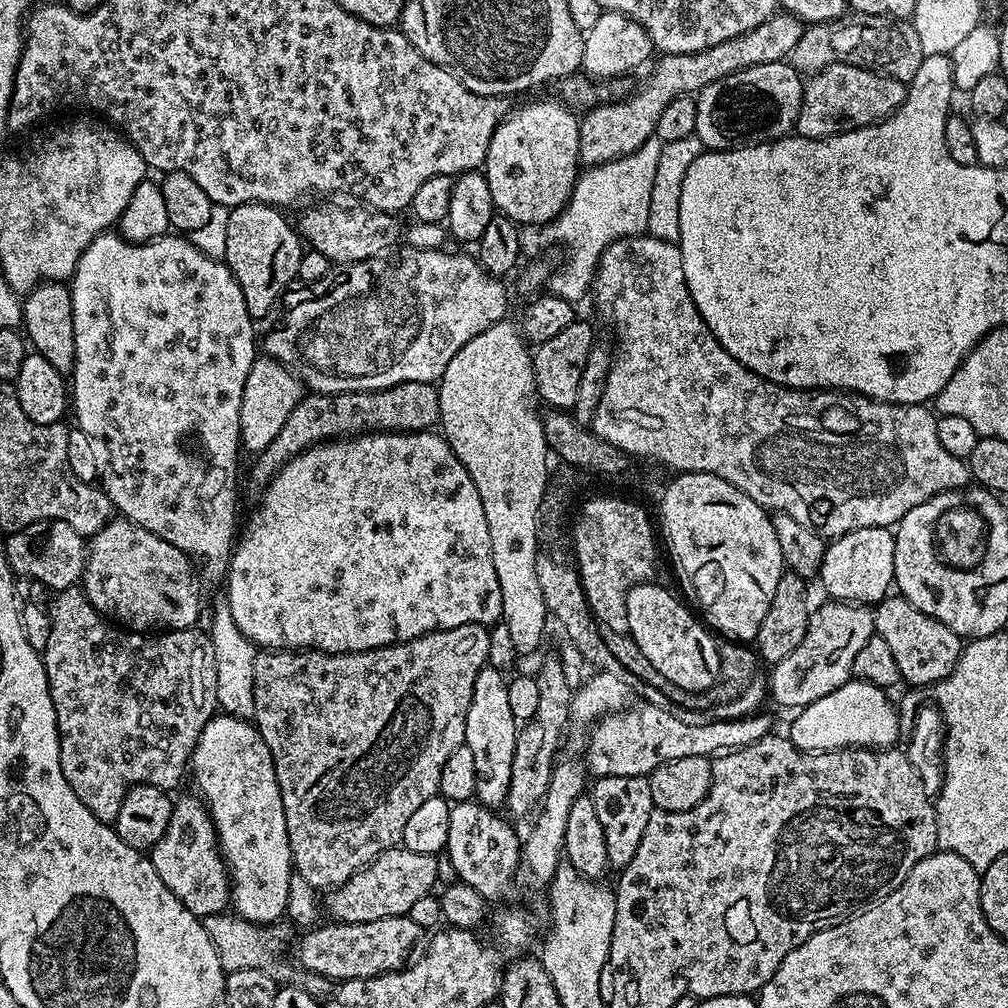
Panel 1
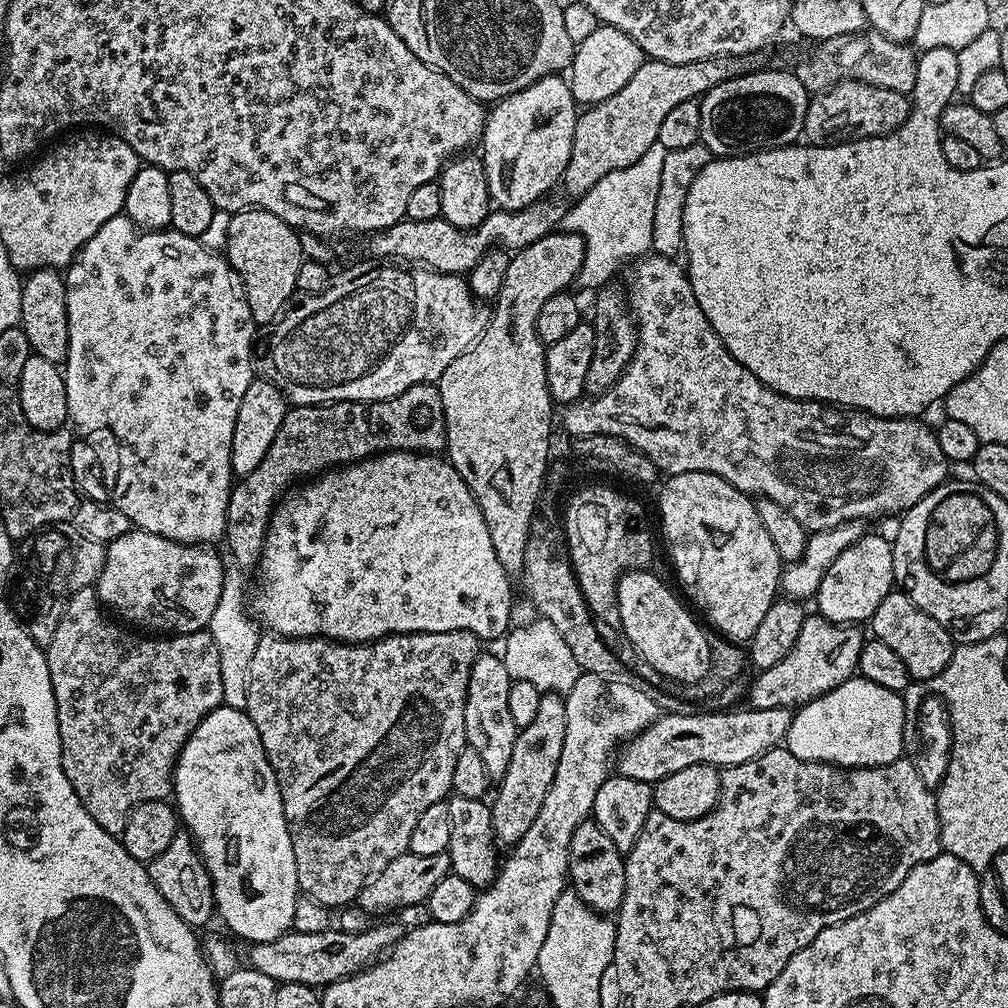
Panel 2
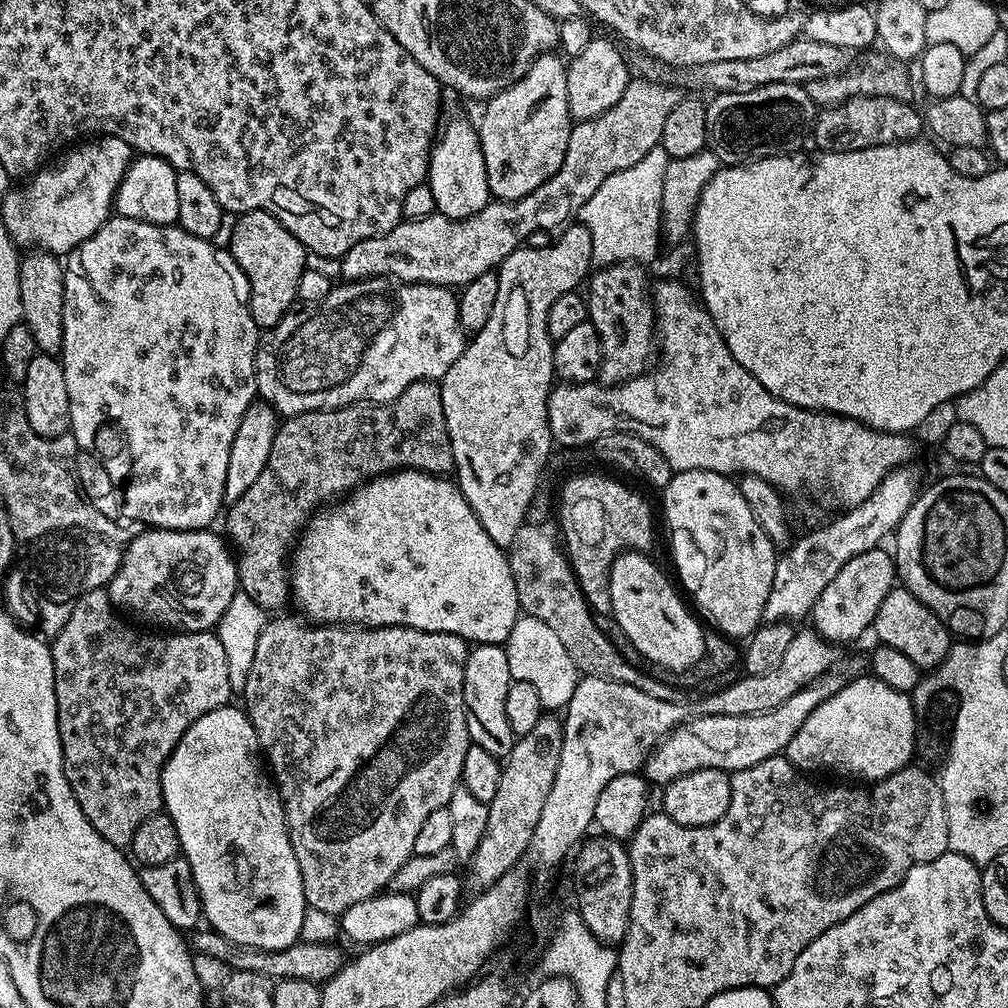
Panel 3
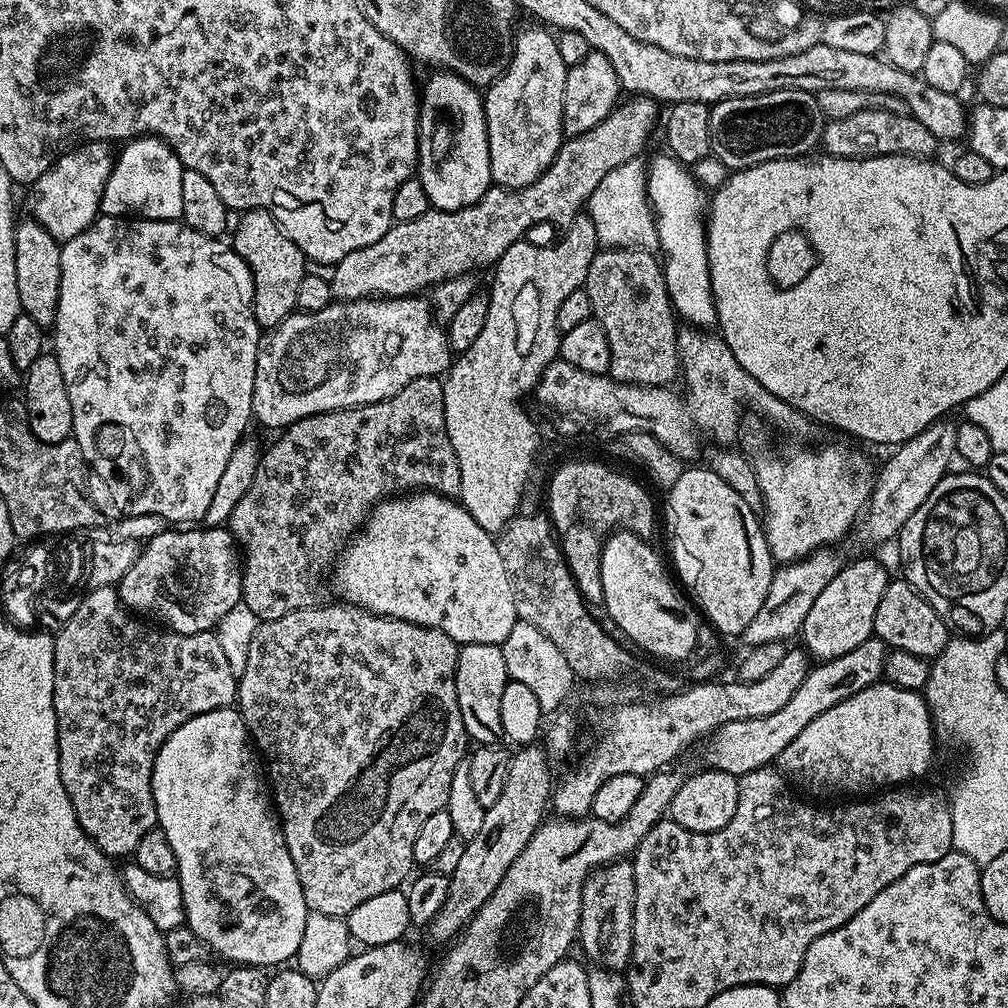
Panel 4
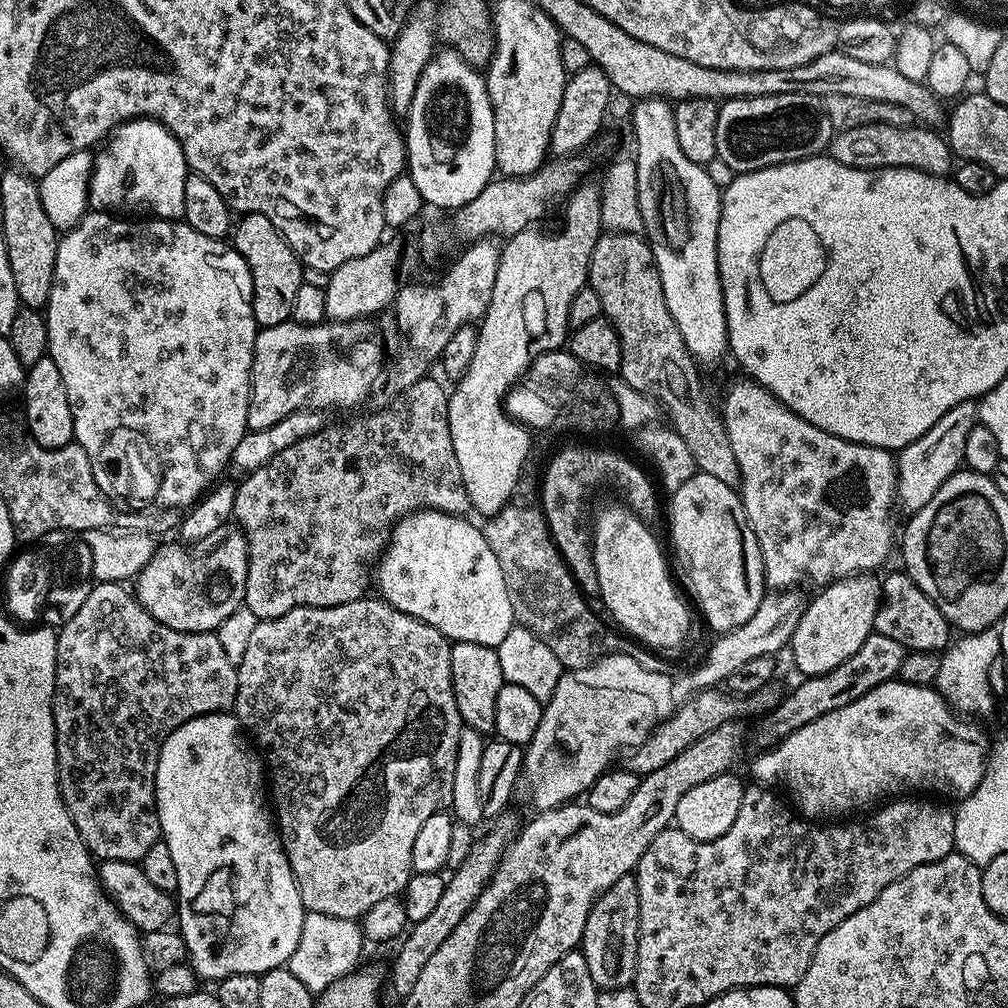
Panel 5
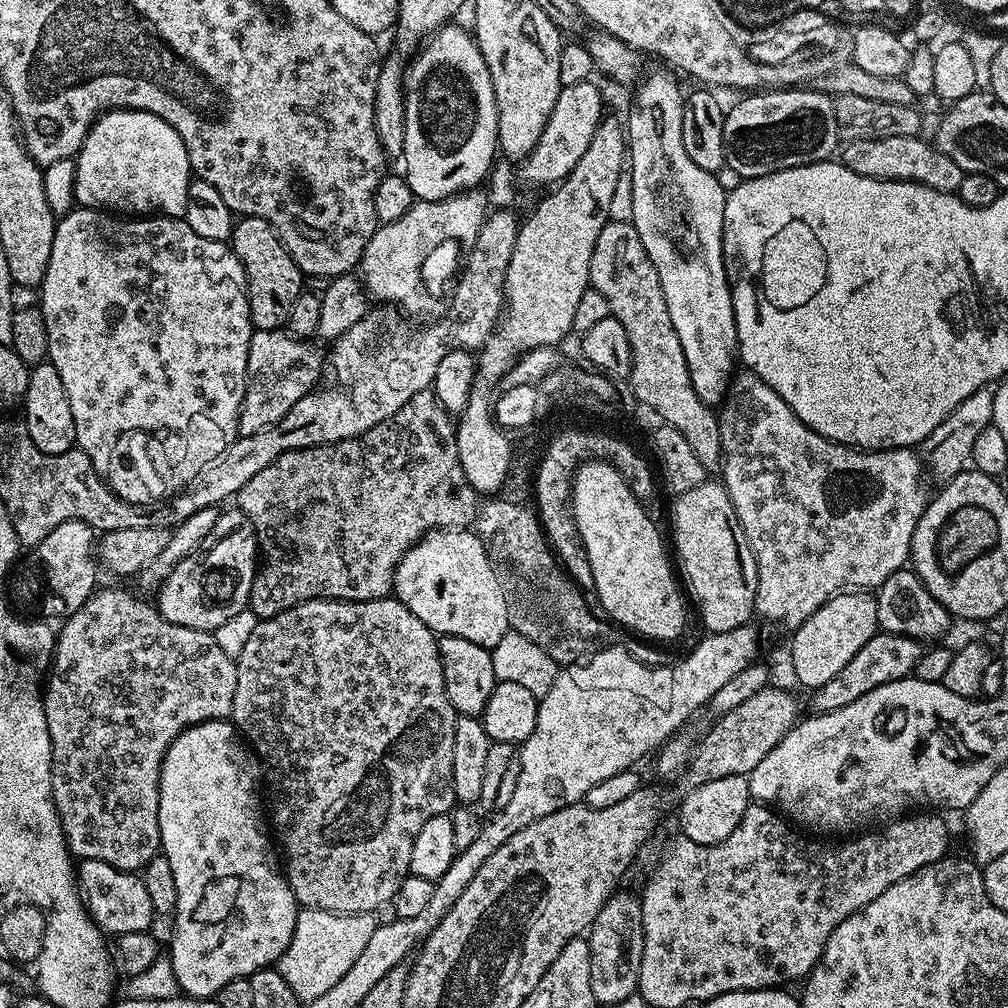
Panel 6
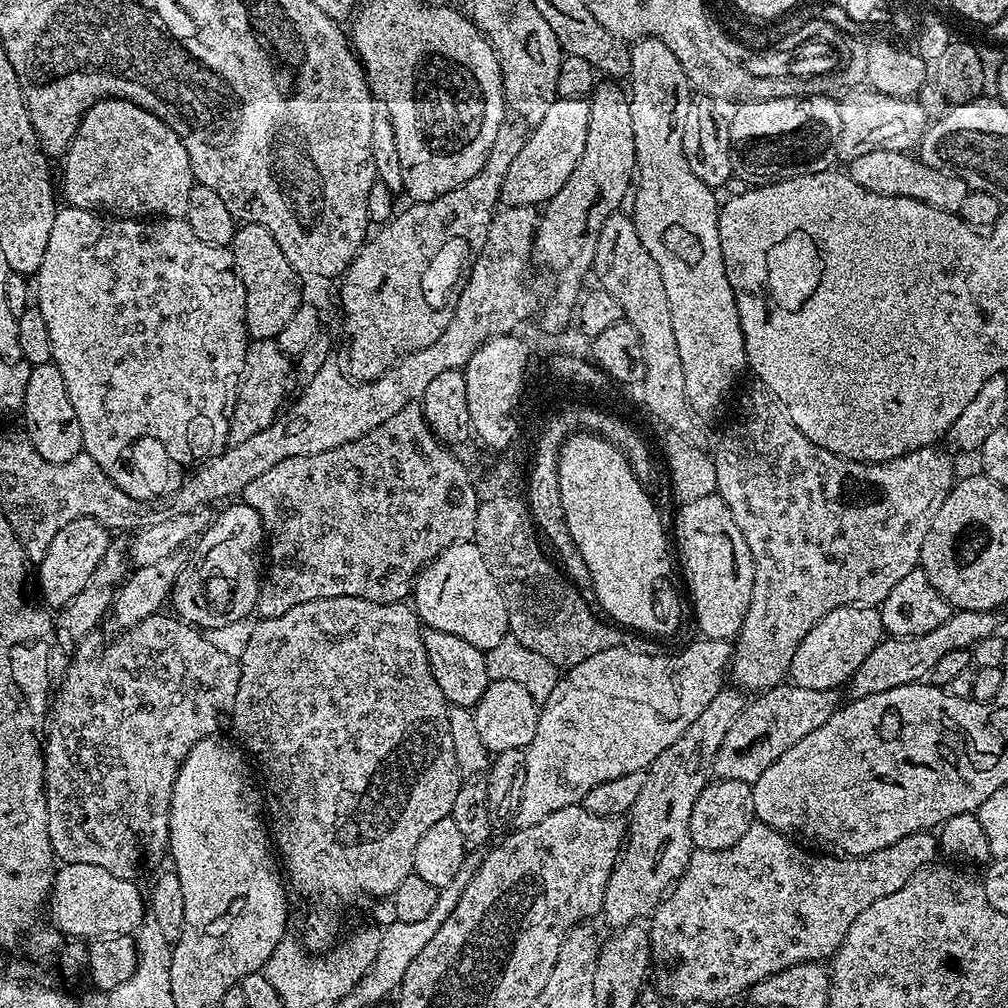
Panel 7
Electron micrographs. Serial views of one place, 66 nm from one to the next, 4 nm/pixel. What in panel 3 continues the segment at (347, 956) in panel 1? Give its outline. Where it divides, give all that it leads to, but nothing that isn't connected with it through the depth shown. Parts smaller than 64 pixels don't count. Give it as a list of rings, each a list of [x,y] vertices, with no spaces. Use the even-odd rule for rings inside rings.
[[[196,930],[187,937],[186,943],[196,956],[209,956],[218,958],[227,964],[232,972],[257,972],[269,976],[274,982],[298,978],[313,982],[327,982],[334,974],[338,974],[346,963],[346,955],[335,943],[311,944],[297,942],[291,944],[286,950],[271,952],[261,948],[250,948],[236,942],[230,942],[226,937],[211,930]]]

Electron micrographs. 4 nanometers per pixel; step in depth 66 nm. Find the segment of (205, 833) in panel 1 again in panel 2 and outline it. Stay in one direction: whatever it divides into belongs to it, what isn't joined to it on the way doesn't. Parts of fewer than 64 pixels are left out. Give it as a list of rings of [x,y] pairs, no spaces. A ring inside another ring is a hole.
[[[177,831],[174,842],[158,854],[158,858],[147,861],[148,877],[158,886],[158,894],[174,906],[174,914],[182,918],[182,922],[192,925],[193,929],[200,927],[214,916],[214,901],[212,898],[212,880],[208,877],[208,871],[204,860],[200,857],[200,849],[194,843],[187,831]]]

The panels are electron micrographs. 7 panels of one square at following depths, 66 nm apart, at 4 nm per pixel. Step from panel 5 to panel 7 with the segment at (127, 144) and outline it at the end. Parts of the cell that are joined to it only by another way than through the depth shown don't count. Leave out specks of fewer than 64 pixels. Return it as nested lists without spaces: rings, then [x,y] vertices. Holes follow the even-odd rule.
[[[101,98],[84,113],[80,119],[76,133],[72,141],[68,143],[68,149],[64,151],[62,157],[64,163],[64,173],[58,176],[58,188],[64,191],[63,203],[70,208],[90,208],[101,214],[111,214],[121,218],[183,218],[186,214],[186,202],[190,202],[190,190],[194,183],[192,171],[190,170],[190,158],[186,154],[186,146],[174,134],[174,130],[166,127],[160,119],[146,110],[142,110],[137,104],[131,104],[128,100],[114,100],[111,98]]]

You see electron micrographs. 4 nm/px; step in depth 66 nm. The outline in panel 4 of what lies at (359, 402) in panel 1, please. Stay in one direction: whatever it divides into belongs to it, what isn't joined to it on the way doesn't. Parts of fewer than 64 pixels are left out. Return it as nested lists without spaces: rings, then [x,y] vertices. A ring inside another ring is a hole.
[[[419,376],[414,378],[398,394],[386,398],[382,402],[373,404],[363,404],[357,408],[343,408],[337,412],[319,412],[313,416],[307,416],[283,429],[280,436],[260,457],[258,474],[254,474],[254,482],[250,482],[250,490],[242,494],[238,506],[234,506],[234,514],[228,520],[227,527],[236,538],[239,551],[242,553],[242,590],[240,591],[241,601],[254,610],[257,621],[263,622],[282,618],[294,610],[317,607],[325,599],[324,584],[320,579],[324,575],[333,571],[334,565],[340,559],[340,554],[344,550],[344,545],[356,535],[361,524],[368,518],[368,513],[376,507],[382,500],[387,500],[393,496],[423,490],[425,492],[436,492],[440,496],[450,496],[453,498],[460,495],[460,483],[462,474],[458,466],[458,458],[454,454],[454,446],[450,446],[450,434],[446,430],[446,410],[444,409],[444,386],[437,377]]]

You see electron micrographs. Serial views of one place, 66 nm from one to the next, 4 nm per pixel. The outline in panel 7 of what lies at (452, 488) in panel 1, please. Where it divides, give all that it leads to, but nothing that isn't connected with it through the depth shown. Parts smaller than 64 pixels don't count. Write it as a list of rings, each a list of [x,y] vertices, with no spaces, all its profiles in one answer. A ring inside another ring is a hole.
[[[475,542],[451,544],[429,560],[416,573],[410,600],[428,628],[454,634],[485,654],[509,635],[504,595]]]

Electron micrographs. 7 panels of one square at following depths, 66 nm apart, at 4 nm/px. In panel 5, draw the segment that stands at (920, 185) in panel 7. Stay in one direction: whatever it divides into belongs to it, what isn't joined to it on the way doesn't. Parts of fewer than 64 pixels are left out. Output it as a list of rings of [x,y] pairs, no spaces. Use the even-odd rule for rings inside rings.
[[[859,124],[848,128],[844,132],[836,132],[832,137],[830,154],[842,166],[854,166],[855,168],[917,168],[931,176],[947,177],[954,168],[954,153],[947,139],[940,136],[939,131],[928,126],[905,126],[899,128],[893,124]]]

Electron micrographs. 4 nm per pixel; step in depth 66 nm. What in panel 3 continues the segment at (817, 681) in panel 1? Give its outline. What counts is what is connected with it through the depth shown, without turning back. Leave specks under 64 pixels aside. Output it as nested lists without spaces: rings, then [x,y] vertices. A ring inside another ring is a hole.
[[[805,626],[796,631],[786,650],[782,662],[774,666],[774,670],[766,670],[766,674],[744,674],[733,679],[725,688],[719,688],[716,692],[709,692],[703,697],[699,711],[705,716],[717,716],[718,714],[762,714],[766,710],[774,710],[782,706],[798,690],[802,690],[807,684],[813,684],[826,670],[830,670],[838,659],[837,645],[831,640],[825,640],[819,632]]]

